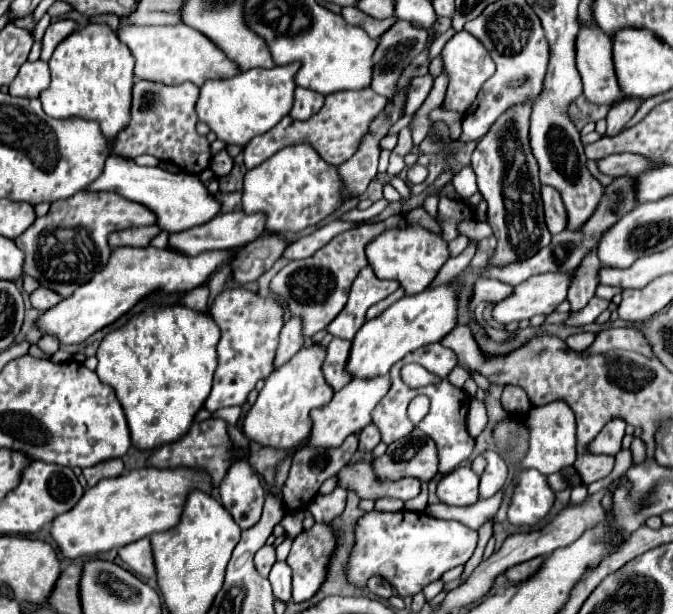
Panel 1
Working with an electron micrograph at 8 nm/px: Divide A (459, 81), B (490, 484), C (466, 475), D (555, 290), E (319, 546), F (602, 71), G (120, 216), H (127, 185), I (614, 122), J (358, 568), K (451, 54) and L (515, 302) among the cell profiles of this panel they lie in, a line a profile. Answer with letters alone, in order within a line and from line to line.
A K
B
C
D L
E
F
G
H
I
J

